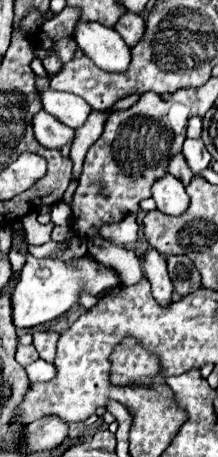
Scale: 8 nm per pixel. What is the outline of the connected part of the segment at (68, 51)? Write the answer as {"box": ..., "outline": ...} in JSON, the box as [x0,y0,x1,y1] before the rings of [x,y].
{"box":[54,38,74,62],"outline":[[[64,38],[64,40],[60,40],[60,42],[56,42],[54,44],[54,50],[58,52],[58,56],[62,58],[62,62],[70,62],[72,60],[72,54],[74,54],[74,40],[70,40],[70,38]]]}

